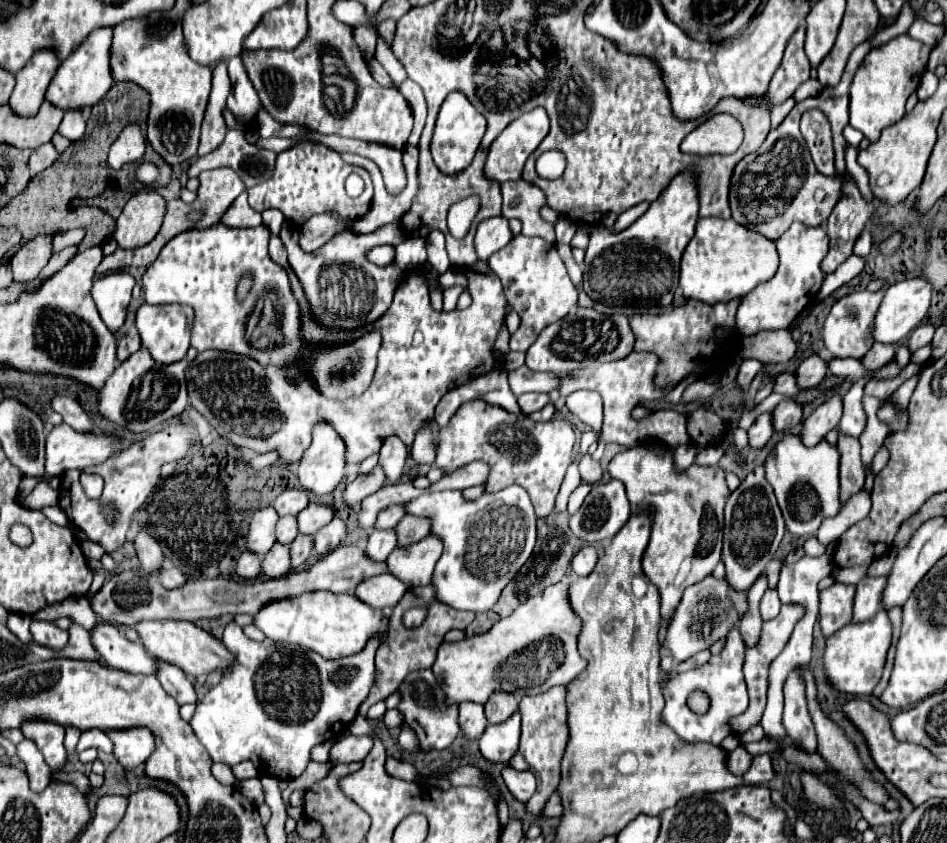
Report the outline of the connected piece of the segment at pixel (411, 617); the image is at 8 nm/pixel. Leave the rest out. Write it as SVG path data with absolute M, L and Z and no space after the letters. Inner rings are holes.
M411 608L409 612L405 612L403 622L407 628L415 628L423 622L423 618L425 618L425 608Z

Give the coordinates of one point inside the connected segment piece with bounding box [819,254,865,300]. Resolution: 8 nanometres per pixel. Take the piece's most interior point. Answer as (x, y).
(852, 267)

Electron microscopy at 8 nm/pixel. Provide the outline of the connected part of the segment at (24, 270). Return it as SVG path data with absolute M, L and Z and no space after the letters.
M37 236L25 242L11 258L13 278L19 282L29 282L37 278L39 272L47 266L51 252L53 252L53 236Z

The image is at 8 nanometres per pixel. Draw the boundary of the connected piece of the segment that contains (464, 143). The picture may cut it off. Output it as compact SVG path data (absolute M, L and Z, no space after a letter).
M453 90L441 106L441 112L435 124L435 134L431 140L431 154L437 168L445 174L455 174L465 166L469 166L479 148L483 134L485 134L485 118L475 110L475 106L467 100L463 92Z

